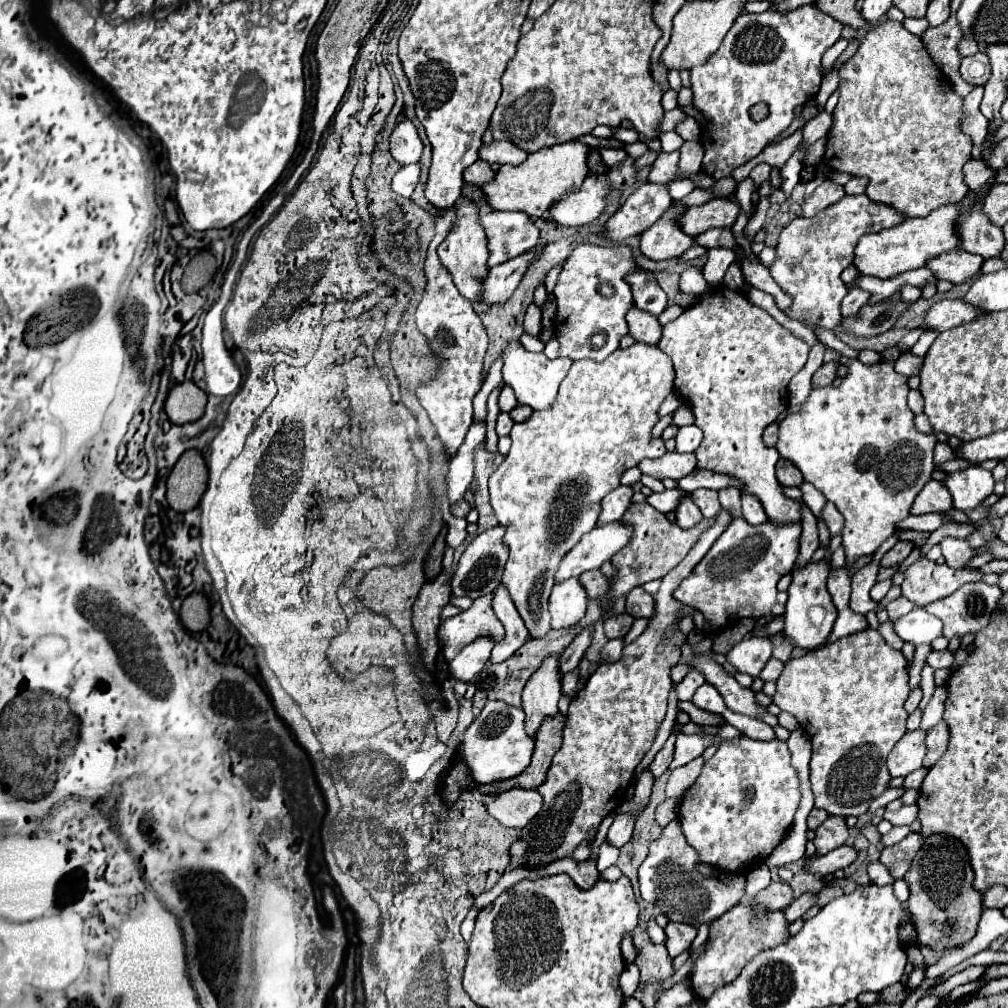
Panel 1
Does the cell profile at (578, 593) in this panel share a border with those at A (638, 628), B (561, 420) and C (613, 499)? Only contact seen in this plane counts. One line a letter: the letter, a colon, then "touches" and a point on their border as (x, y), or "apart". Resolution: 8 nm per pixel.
A: apart
B: touches (548, 606)
C: apart

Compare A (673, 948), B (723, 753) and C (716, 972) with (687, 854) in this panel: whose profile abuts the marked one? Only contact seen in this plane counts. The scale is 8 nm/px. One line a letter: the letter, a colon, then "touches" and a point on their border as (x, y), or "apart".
A: touches (684, 922)
B: touches (687, 841)
C: touches (725, 911)

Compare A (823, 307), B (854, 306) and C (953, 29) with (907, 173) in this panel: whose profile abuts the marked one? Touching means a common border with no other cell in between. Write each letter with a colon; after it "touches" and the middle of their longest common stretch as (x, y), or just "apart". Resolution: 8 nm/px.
A: touches (884, 205)
B: apart
C: touches (940, 69)

